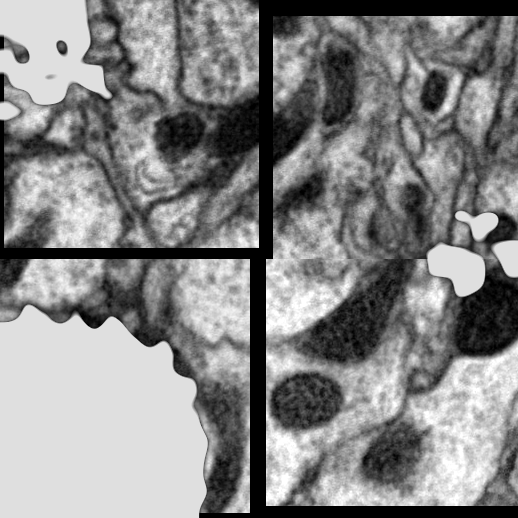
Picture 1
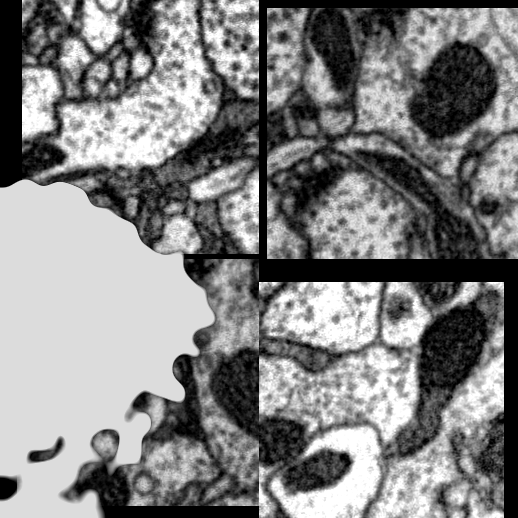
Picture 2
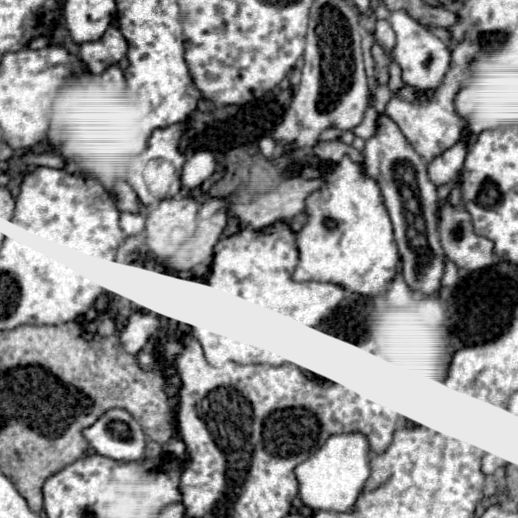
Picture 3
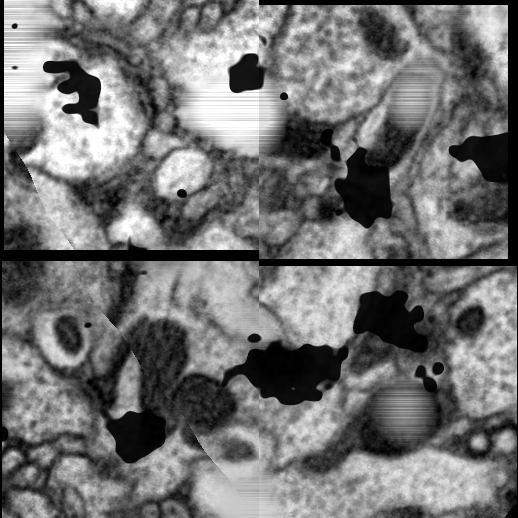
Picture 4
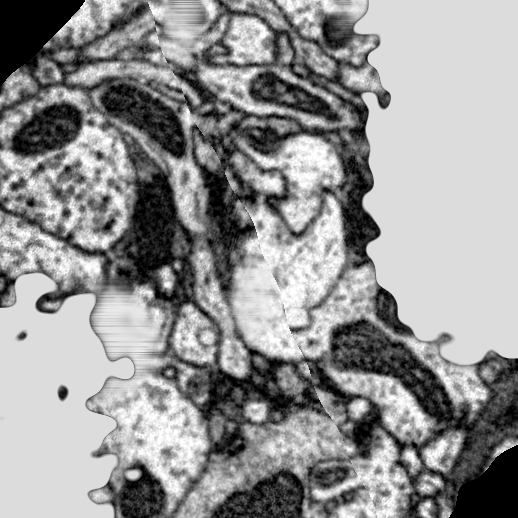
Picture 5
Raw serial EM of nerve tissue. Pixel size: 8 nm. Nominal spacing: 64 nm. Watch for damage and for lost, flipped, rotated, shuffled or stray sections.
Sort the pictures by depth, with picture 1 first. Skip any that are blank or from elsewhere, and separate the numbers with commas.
1, 5, 3, 4, 2

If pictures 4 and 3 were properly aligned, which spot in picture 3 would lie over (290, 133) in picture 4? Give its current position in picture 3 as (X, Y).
(246, 117)

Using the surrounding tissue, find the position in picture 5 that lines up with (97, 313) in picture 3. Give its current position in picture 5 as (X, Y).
(213, 427)

